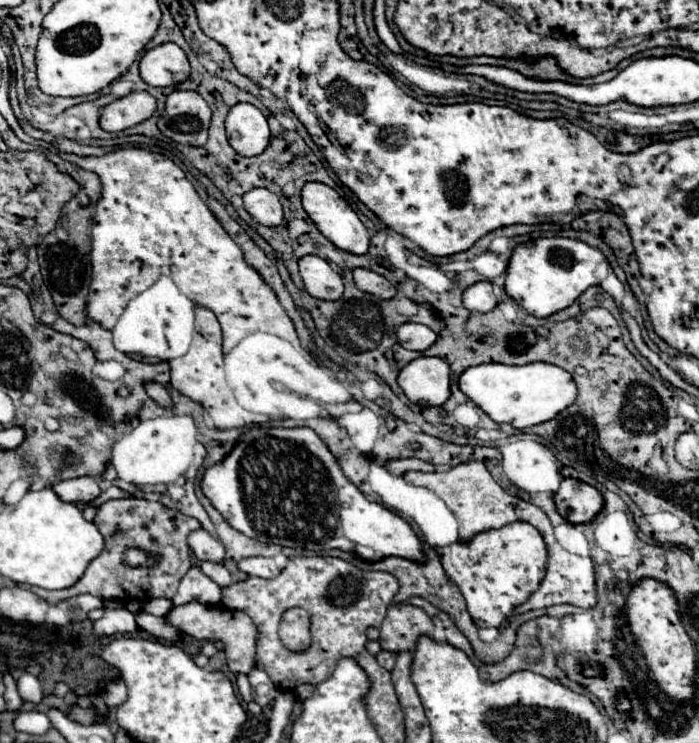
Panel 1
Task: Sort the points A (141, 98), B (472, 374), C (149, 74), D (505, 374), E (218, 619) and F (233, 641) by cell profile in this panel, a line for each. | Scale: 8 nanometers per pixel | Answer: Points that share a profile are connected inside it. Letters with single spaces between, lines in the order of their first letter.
A
B D
C
E F

